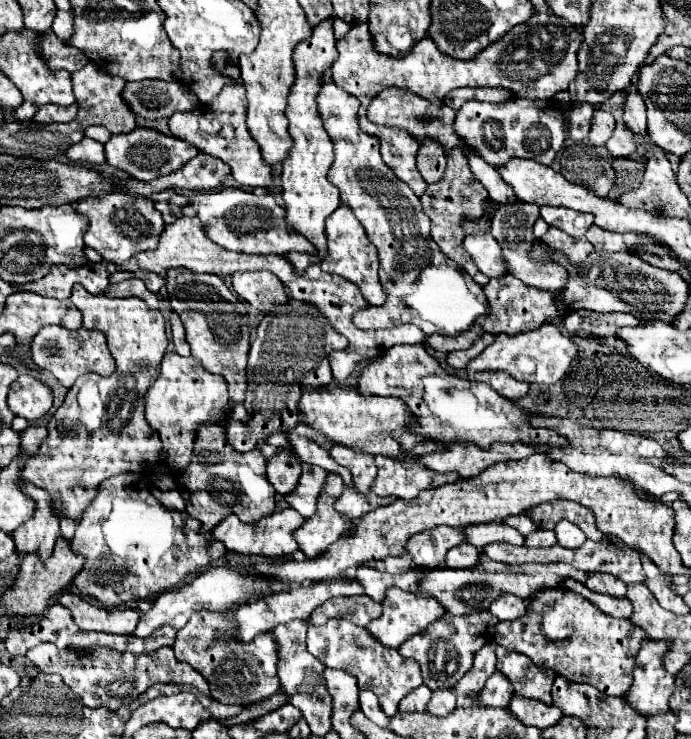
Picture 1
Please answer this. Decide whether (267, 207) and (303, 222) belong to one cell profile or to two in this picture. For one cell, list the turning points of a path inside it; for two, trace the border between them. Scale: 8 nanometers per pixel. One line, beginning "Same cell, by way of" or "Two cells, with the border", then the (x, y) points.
Two cells, with the border (284, 207), (287, 210), (286, 220), (290, 222), (291, 227), (294, 227), (295, 231), (298, 231), (301, 235), (304, 235), (304, 238), (310, 241)

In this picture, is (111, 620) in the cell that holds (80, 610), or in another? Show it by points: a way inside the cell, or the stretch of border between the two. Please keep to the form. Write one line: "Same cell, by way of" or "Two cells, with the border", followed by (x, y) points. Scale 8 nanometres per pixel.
Same cell, by way of (111, 622)

